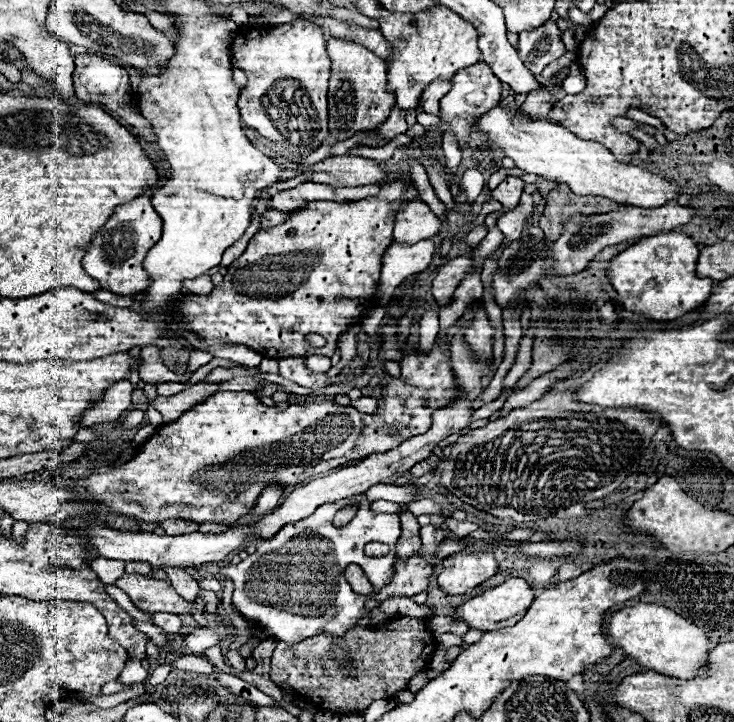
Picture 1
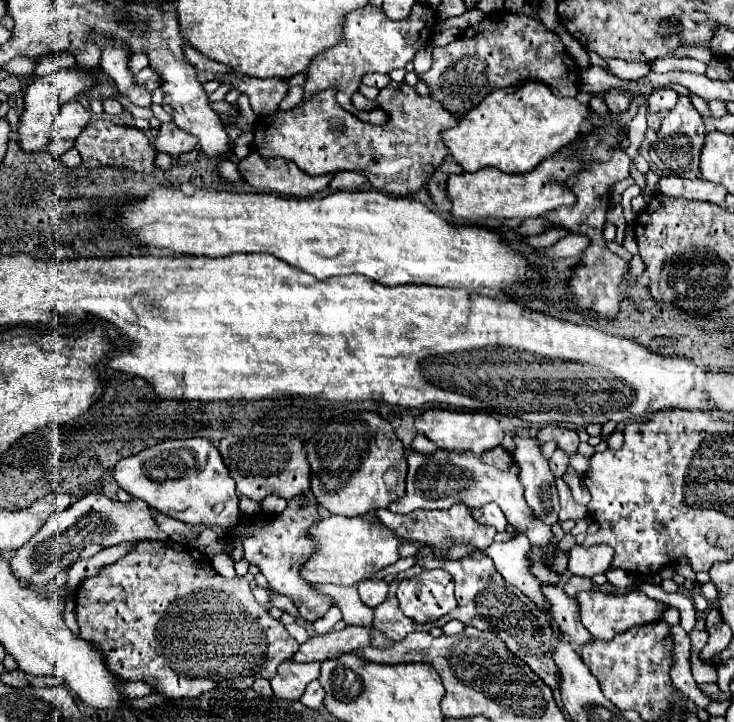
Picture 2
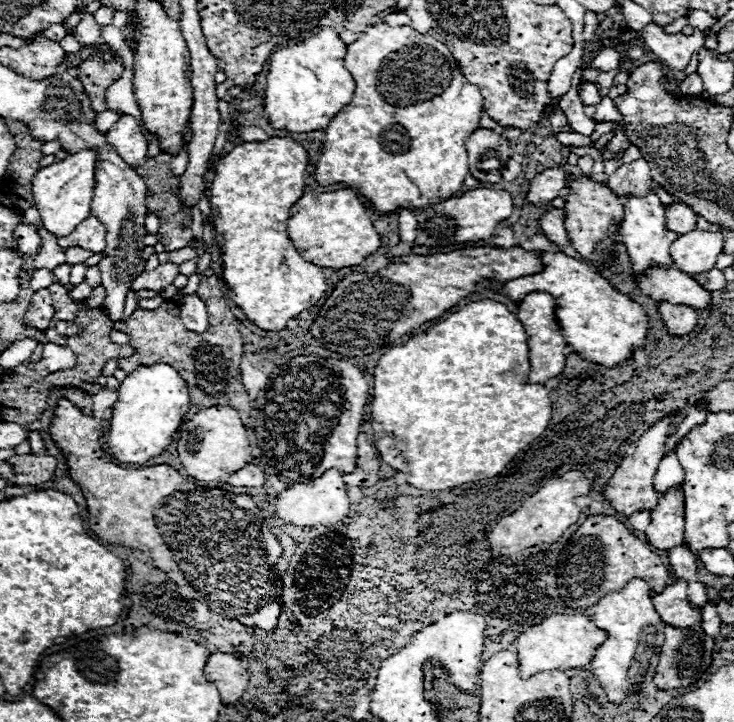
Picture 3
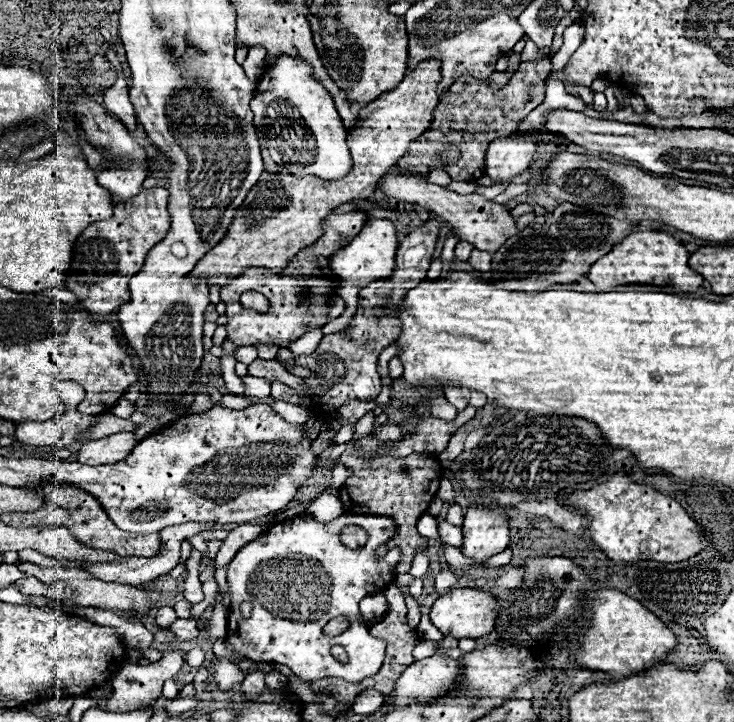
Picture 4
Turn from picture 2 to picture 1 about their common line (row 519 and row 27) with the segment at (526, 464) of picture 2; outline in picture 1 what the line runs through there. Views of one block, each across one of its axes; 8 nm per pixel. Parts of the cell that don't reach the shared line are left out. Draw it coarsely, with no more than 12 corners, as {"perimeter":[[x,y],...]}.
{"perimeter":[[554,20],[520,32],[518,54],[538,78],[566,54]]}

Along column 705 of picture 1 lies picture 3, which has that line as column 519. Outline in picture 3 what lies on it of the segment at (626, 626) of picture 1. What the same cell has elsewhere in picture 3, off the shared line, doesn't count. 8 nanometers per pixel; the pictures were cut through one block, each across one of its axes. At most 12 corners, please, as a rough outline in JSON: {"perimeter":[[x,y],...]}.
{"perimeter":[[552,614],[514,640],[520,676],[584,668],[606,632]]}

